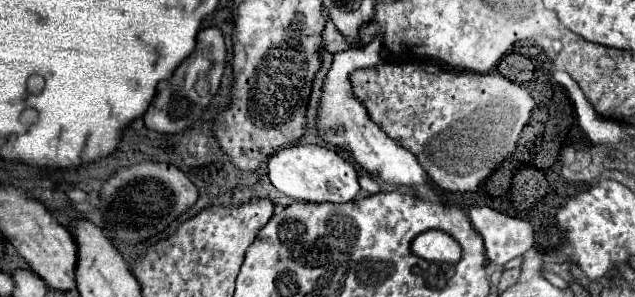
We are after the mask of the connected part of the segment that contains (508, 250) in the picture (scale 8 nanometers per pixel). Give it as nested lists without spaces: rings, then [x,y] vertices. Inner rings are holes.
[[[488,206],[470,210],[470,220],[480,232],[490,262],[504,266],[516,256],[522,256],[534,244],[534,230],[520,218],[506,216]]]

